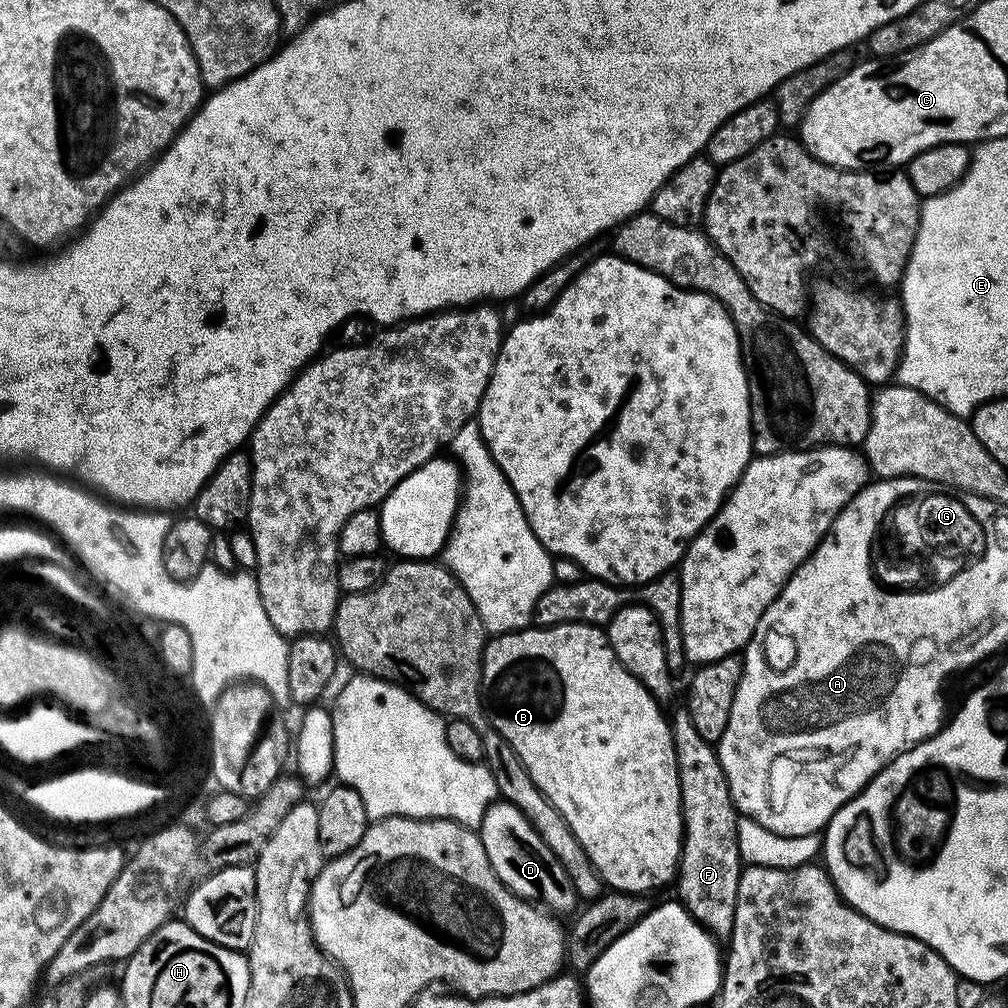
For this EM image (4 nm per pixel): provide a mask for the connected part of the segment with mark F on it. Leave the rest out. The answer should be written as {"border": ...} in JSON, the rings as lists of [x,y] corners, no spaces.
{"border":[[[680,706],[676,713],[671,713],[672,741],[676,751],[676,765],[680,779],[680,813],[684,819],[684,841],[680,843],[680,866],[676,873],[674,889],[679,903],[696,919],[707,932],[711,932],[717,941],[724,942],[732,935],[734,910],[738,902],[738,882],[742,871],[742,861],[738,850],[738,826],[740,820],[736,804],[732,801],[726,770],[722,770],[720,755],[714,745],[706,742],[702,734],[690,722],[687,707]]]}

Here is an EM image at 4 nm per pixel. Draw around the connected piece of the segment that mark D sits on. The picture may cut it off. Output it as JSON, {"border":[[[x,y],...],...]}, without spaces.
{"border":[[[503,798],[492,803],[482,818],[478,835],[486,850],[486,858],[490,858],[494,874],[514,895],[529,902],[539,902],[552,914],[568,912],[578,904],[575,887],[563,869],[562,862],[515,805]]]}

